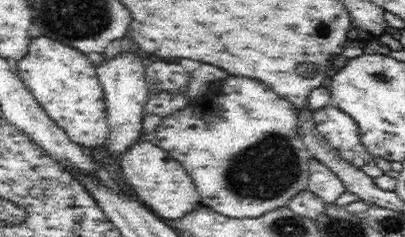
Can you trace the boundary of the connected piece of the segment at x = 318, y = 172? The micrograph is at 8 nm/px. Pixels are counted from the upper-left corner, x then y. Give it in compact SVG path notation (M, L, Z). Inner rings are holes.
M312 156L309 164L308 189L326 203L335 203L346 191L342 180Z

